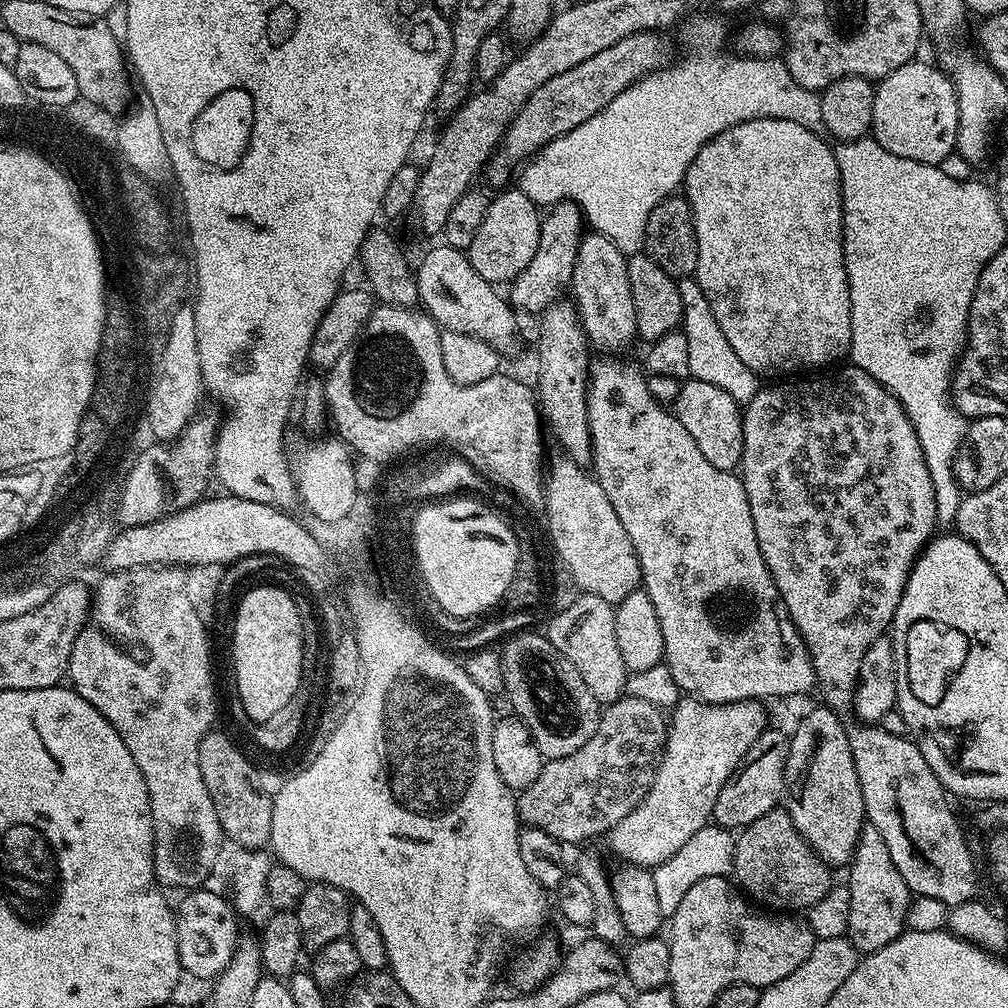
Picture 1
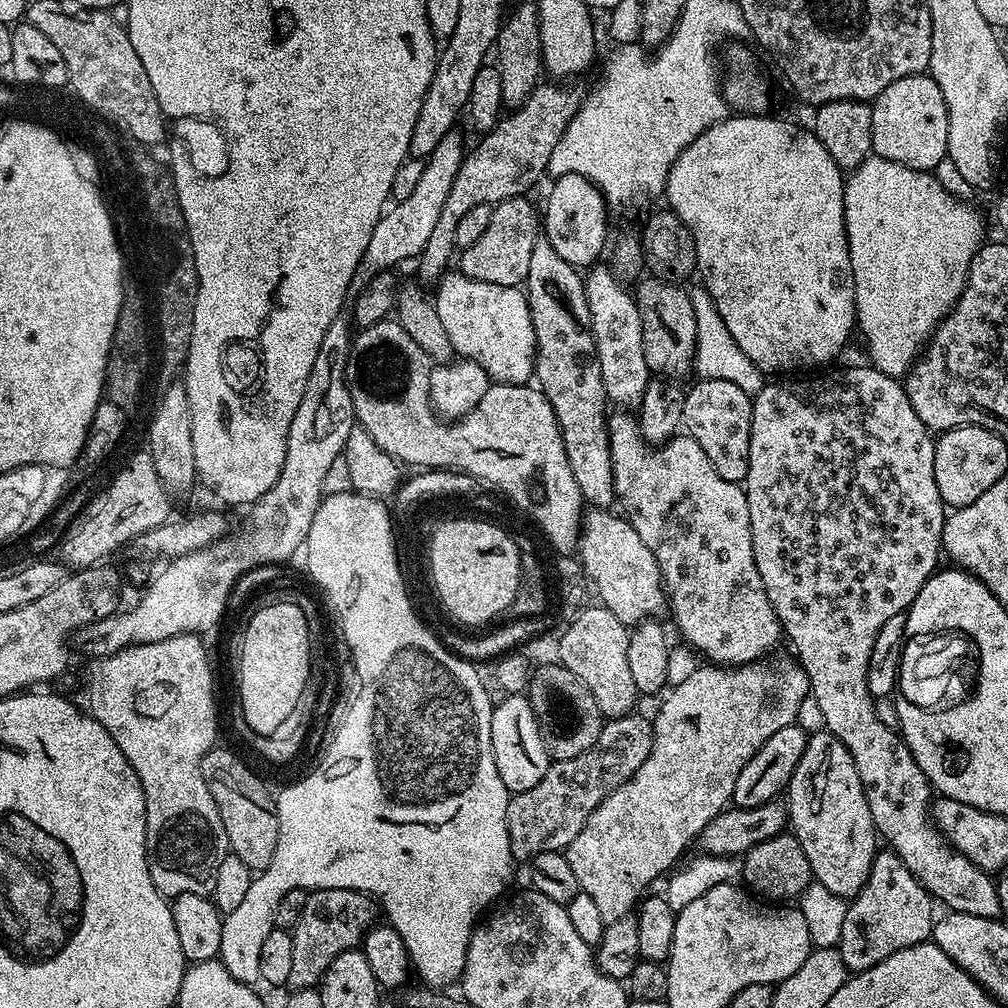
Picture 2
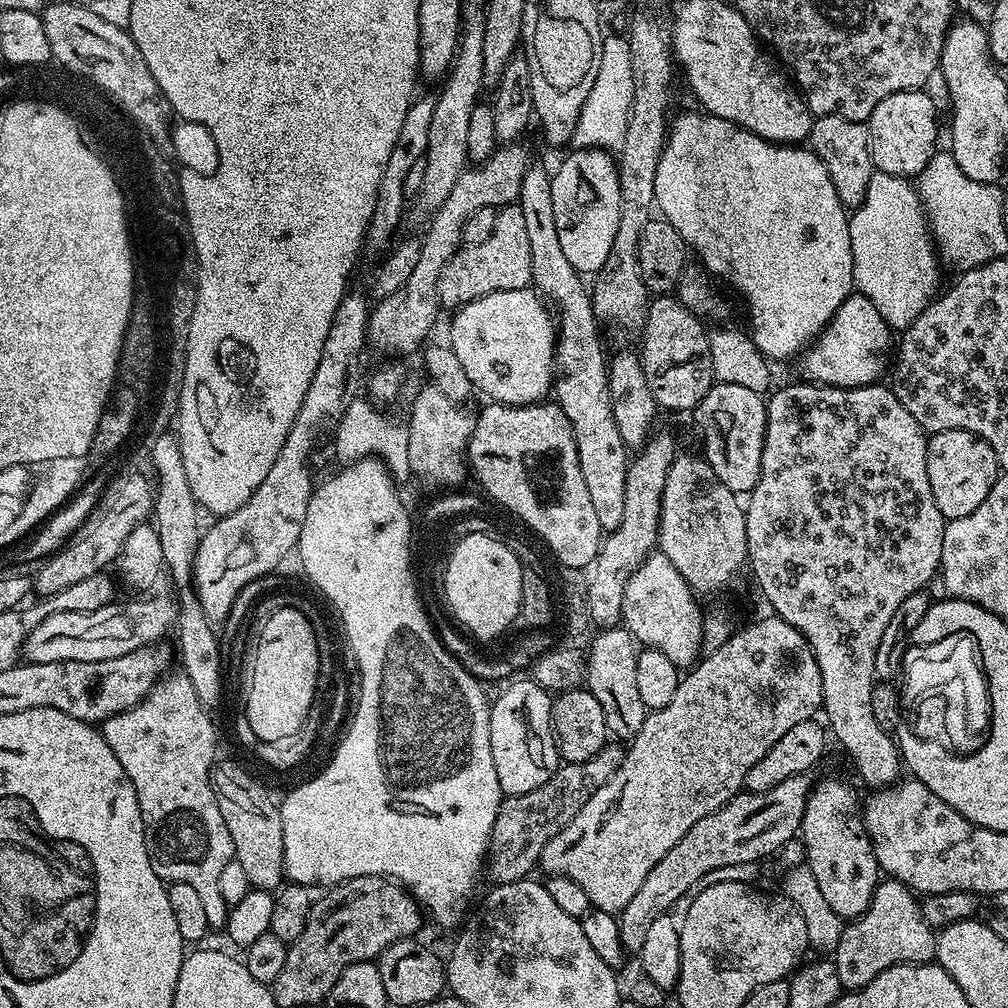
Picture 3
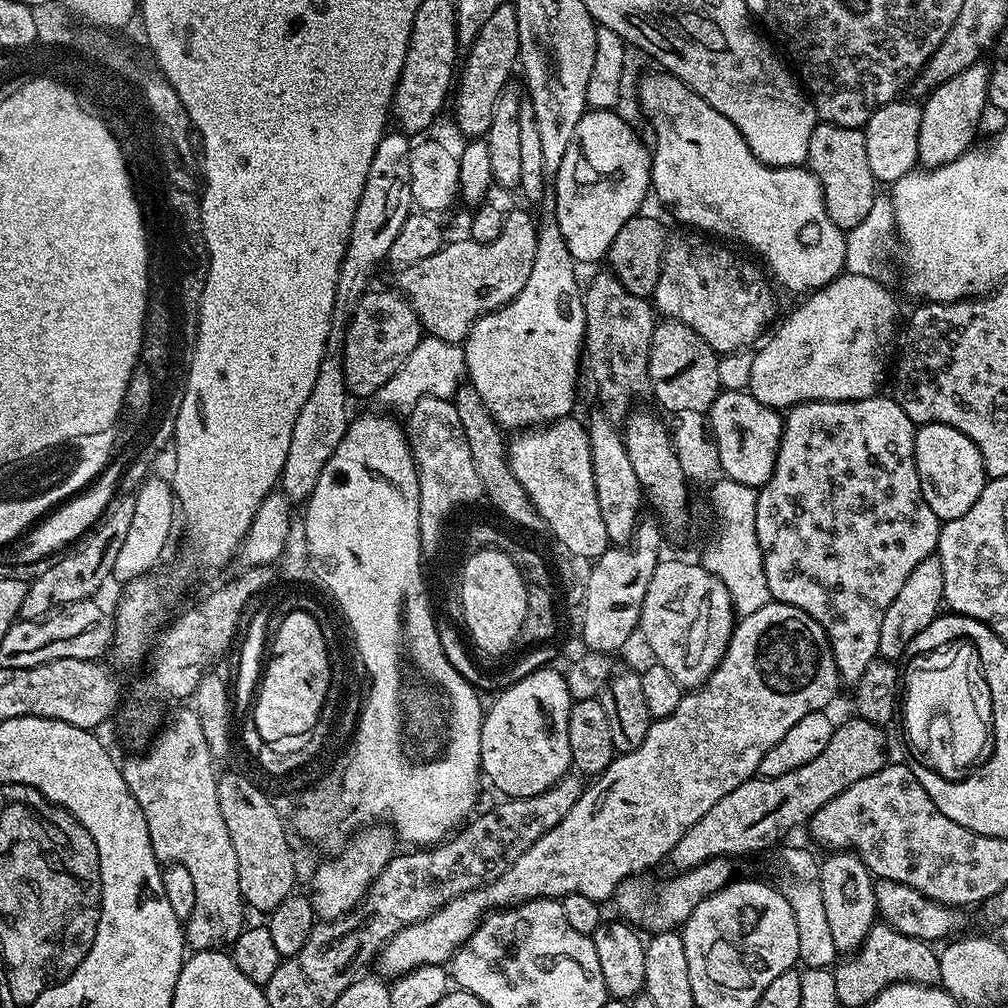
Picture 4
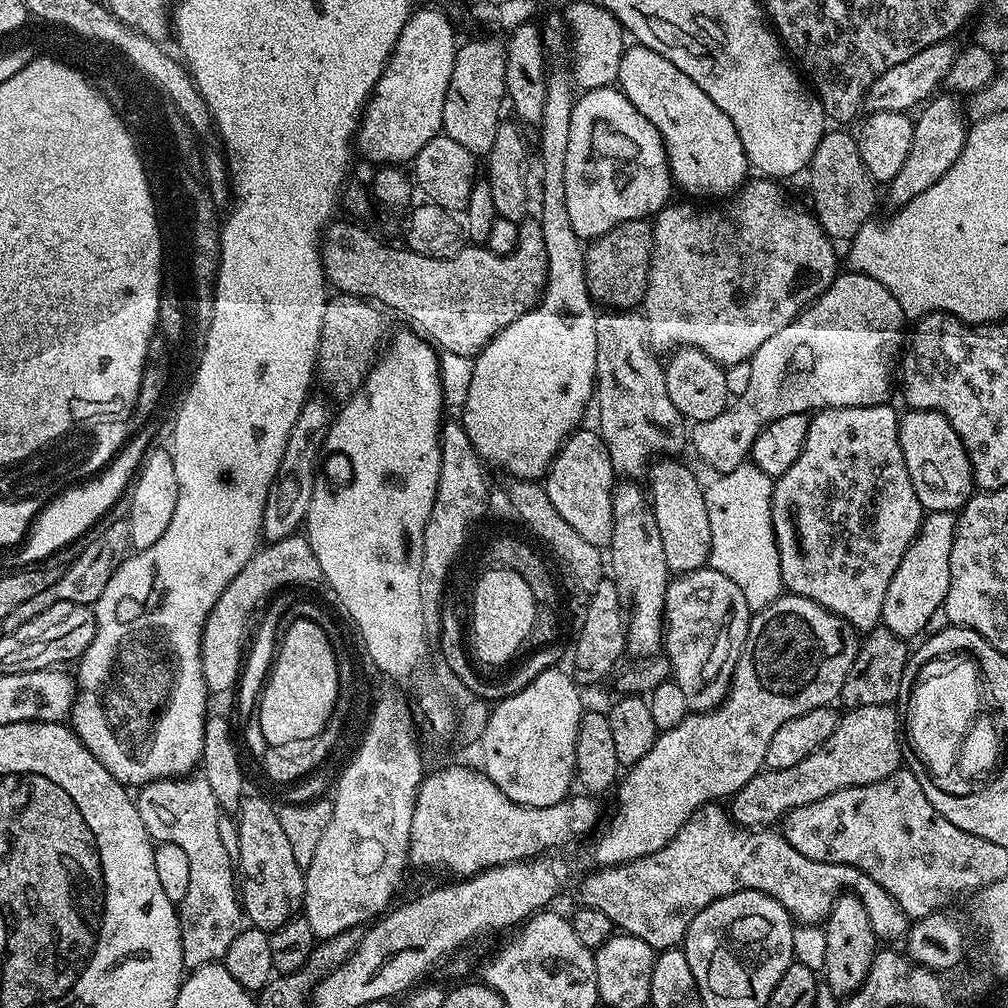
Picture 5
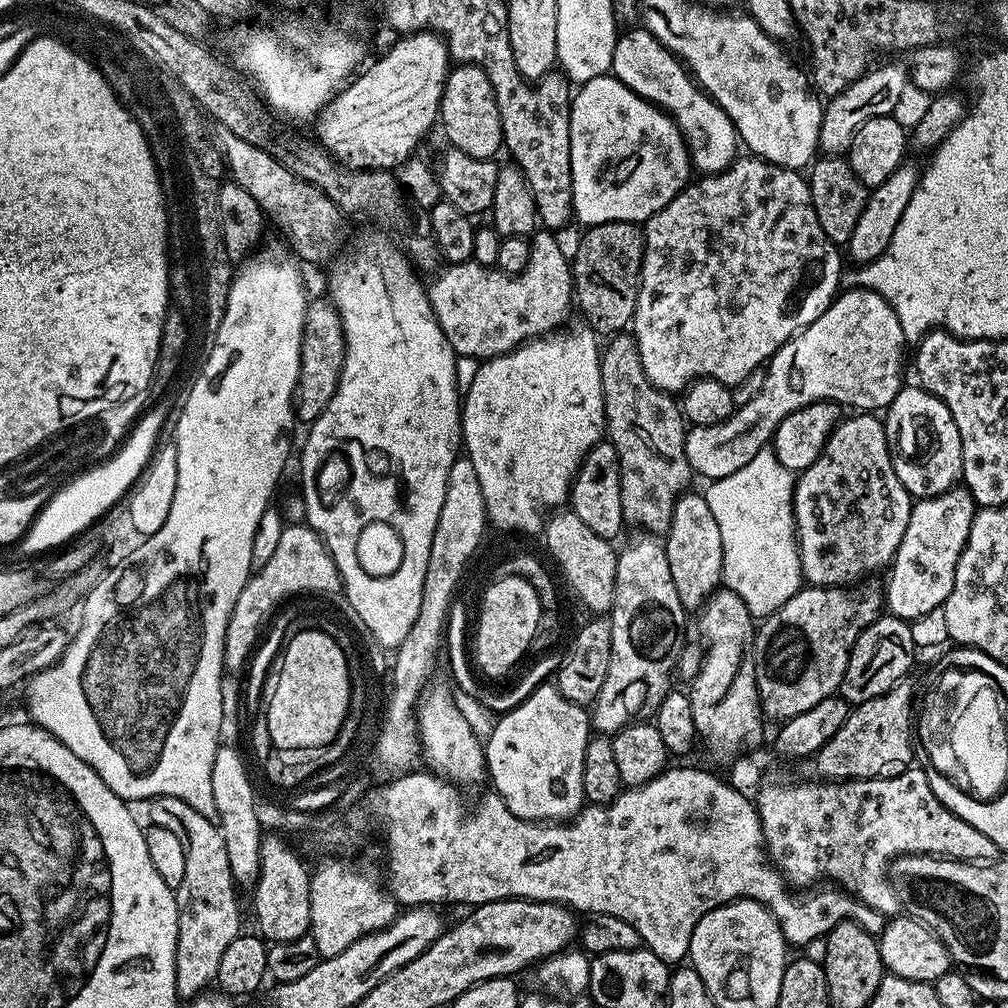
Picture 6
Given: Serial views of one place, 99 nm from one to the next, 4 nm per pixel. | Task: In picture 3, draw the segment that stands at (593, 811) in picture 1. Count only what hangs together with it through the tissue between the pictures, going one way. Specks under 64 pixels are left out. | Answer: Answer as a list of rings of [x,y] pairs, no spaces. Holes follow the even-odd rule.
[[[609,742],[594,758],[586,758],[586,762],[564,762],[556,772],[538,790],[530,790],[530,794],[504,796],[500,809],[492,827],[492,837],[488,843],[486,857],[486,876],[496,884],[509,884],[525,879],[533,867],[539,865],[542,850],[546,850],[546,842],[554,838],[566,825],[590,802],[594,790],[602,786],[618,770],[625,749],[619,743]]]

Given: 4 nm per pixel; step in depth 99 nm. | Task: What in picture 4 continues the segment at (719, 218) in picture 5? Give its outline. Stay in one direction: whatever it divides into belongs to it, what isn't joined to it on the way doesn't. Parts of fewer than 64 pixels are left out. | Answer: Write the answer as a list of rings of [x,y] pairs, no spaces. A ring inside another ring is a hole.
[[[692,230],[685,233],[685,236],[673,235],[668,241],[668,249],[664,252],[664,265],[654,293],[655,311],[661,317],[682,322],[690,326],[690,330],[702,334],[702,338],[706,338],[708,345],[717,354],[751,349],[751,344],[756,339],[761,339],[760,331],[776,316],[777,289],[769,273],[755,259],[747,260],[746,257],[723,248],[728,246],[707,235],[697,234]]]

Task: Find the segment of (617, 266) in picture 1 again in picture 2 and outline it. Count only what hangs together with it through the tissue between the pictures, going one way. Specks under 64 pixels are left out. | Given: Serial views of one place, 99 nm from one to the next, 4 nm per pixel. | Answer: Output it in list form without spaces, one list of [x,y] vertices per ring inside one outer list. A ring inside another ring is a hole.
[[[592,266],[584,276],[586,302],[590,306],[590,330],[594,334],[594,346],[598,354],[598,366],[602,366],[602,390],[606,390],[609,401],[620,410],[639,409],[642,394],[646,390],[650,373],[646,366],[646,350],[642,350],[642,318],[638,314],[635,295],[611,270],[611,267]]]

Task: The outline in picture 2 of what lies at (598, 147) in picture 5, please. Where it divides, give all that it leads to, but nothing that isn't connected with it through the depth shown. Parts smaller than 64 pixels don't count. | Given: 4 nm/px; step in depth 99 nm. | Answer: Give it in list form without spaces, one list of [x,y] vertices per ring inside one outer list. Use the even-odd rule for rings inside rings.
[[[578,174],[558,176],[551,183],[552,189],[548,192],[548,205],[542,208],[543,235],[548,237],[550,246],[554,246],[554,250],[558,250],[558,255],[561,258],[566,258],[566,262],[577,266],[595,265],[599,261],[596,259],[599,258],[600,251],[603,248],[605,251],[606,245],[610,240],[610,235],[608,236],[608,215],[610,215],[610,209],[604,202],[603,194],[597,190],[596,185]]]

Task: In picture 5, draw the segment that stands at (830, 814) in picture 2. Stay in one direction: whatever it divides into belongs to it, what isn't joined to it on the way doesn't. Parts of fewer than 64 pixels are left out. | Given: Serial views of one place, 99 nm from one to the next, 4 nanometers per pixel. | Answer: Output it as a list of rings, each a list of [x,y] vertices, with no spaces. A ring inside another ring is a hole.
[[[851,894],[839,896],[822,925],[826,934],[826,962],[822,969],[822,980],[836,997],[850,995],[866,978],[878,951],[874,930],[870,930],[870,918],[860,897]]]

